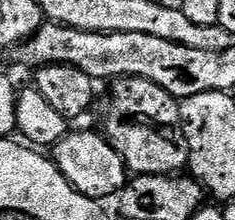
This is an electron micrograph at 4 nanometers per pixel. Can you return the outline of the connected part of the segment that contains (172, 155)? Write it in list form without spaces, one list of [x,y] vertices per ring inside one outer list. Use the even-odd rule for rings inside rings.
[[[141,77],[117,79],[110,84],[111,100],[107,103],[107,131],[105,137],[117,149],[128,172],[136,175],[174,175],[187,167],[187,138],[181,121],[180,100],[175,99],[161,85]]]

